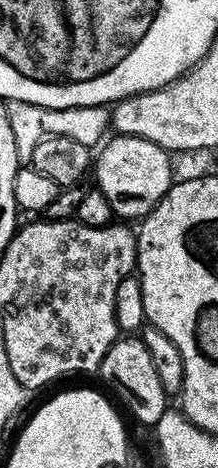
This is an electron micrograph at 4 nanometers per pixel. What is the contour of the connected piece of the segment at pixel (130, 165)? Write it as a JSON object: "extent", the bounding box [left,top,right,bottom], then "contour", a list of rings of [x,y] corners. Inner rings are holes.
{"extent":[93,134,173,220],"contour":[[[136,134],[108,137],[102,146],[103,151],[100,154],[98,151],[93,162],[94,185],[105,196],[105,200],[109,200],[112,215],[119,220],[146,218],[147,213],[166,196],[168,188],[173,185],[172,155],[157,144],[139,138]]]}

